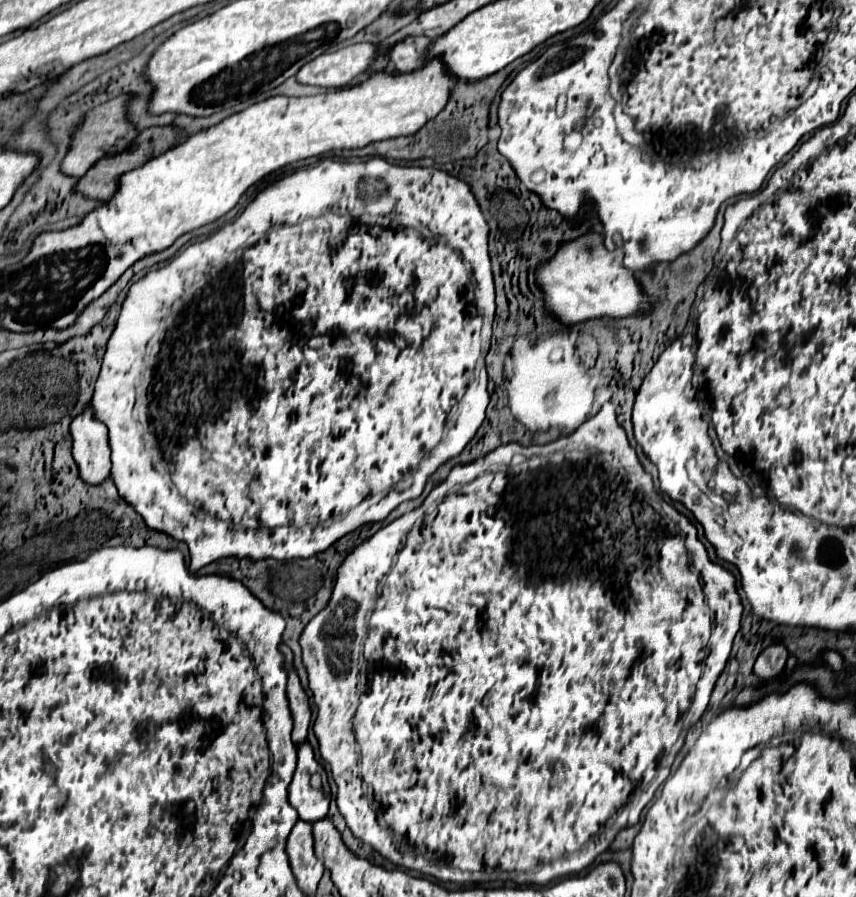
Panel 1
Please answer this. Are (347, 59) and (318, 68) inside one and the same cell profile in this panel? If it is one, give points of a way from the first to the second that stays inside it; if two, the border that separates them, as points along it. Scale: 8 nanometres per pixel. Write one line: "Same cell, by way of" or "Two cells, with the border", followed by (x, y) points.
Same cell, by way of (331, 58)

